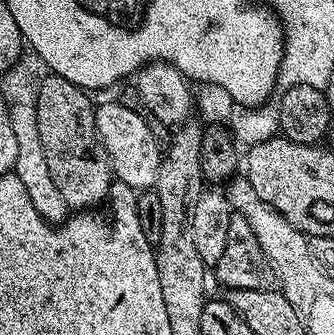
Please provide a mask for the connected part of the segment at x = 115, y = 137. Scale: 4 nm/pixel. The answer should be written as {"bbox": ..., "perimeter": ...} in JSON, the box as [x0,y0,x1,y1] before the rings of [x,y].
{"bbox":[96,102,162,190],"perimeter":[[[118,102],[96,105],[97,137],[109,155],[114,177],[136,190],[149,190],[159,178],[162,148],[155,142],[150,121],[140,111],[128,109]]]}

